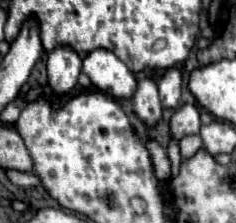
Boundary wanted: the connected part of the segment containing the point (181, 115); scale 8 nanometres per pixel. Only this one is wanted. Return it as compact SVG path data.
M183 104L179 106L171 116L171 134L173 138L181 140L189 134L199 134L199 110L195 104Z

